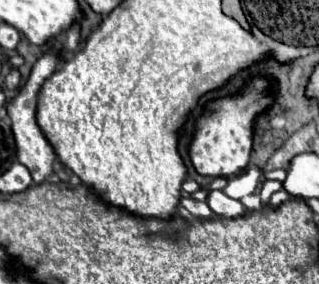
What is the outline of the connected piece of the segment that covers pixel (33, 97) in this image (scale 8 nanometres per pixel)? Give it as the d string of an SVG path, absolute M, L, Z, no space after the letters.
M55 53L43 55L43 57L35 63L35 67L33 67L33 71L31 71L31 75L29 75L25 87L23 87L23 89L19 91L19 95L7 105L7 113L9 113L11 123L13 123L13 125L11 125L11 127L13 127L13 135L15 135L15 141L17 141L17 159L19 159L21 165L25 165L25 167L29 169L29 173L31 173L31 177L33 177L33 183L37 183L37 185L43 183L43 181L53 173L53 163L55 163L55 159L57 159L57 155L55 155L51 143L49 143L47 137L43 135L41 127L37 125L37 117L35 117L39 89L41 89L41 85L45 83L45 79L49 79L51 73L53 73L57 67L59 67L59 57L57 57Z

